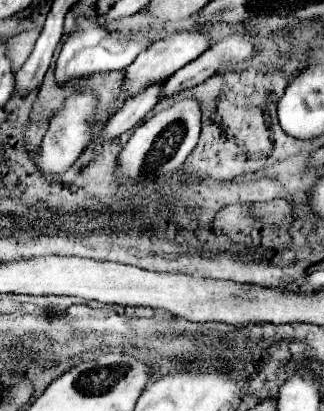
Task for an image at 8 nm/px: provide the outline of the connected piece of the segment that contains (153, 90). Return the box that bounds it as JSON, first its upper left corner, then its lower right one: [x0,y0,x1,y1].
[100,83,162,141]

